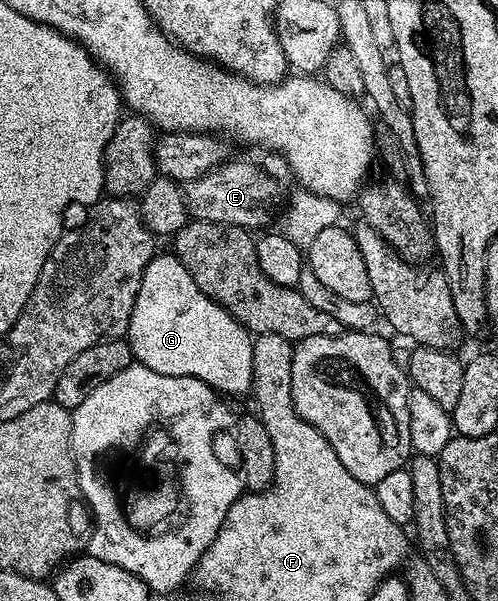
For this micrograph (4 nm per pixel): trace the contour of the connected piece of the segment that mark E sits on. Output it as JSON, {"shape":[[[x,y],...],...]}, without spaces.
{"shape":[[[230,160],[203,176],[194,179],[184,187],[185,209],[198,222],[222,222],[228,226],[254,228],[269,218],[273,201],[280,196],[278,179],[265,173],[260,165],[253,162]]]}

